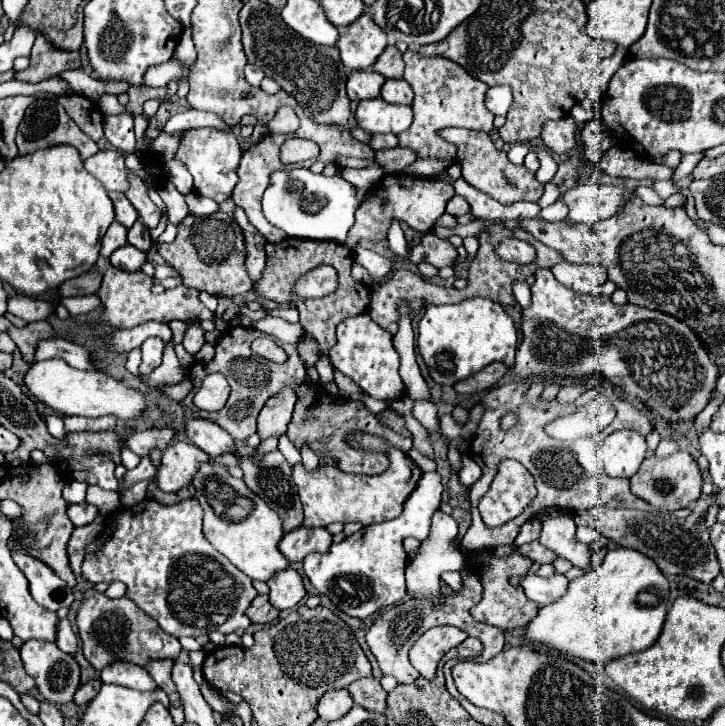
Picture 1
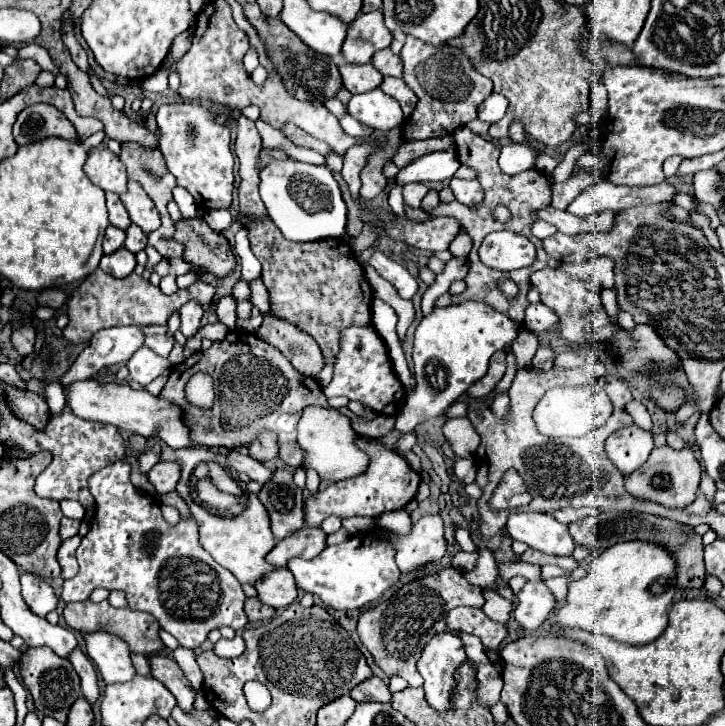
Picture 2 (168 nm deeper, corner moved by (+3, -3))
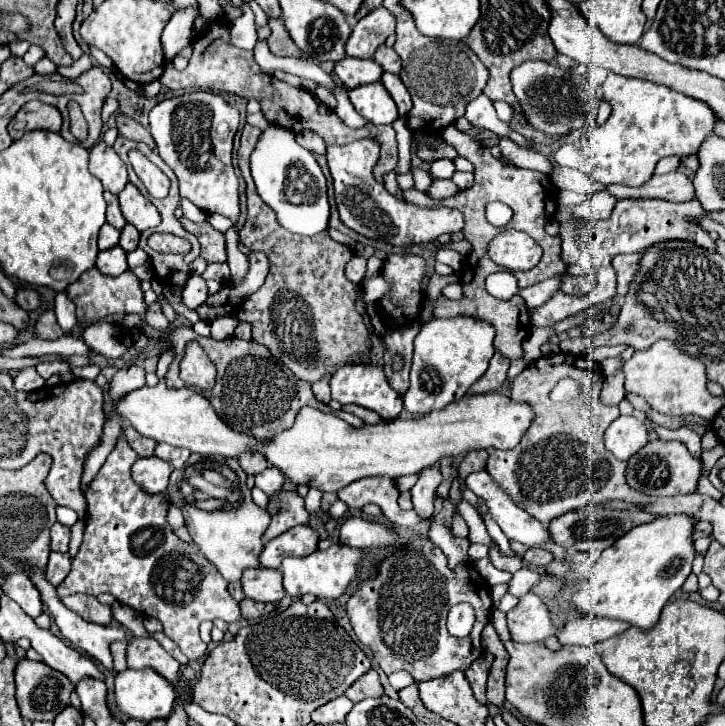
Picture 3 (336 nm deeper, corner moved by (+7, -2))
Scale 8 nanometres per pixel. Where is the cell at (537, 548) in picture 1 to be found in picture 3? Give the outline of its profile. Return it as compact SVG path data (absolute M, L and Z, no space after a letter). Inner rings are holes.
M528 549L526 553L524 553L524 557L522 557L528 565L532 565L532 567L546 567L550 561L552 561L552 553L550 551L546 551L546 549Z

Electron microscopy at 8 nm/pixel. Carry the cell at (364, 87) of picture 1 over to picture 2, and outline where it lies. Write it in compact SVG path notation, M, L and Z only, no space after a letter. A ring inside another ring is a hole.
M344 64L340 66L342 84L350 94L370 92L380 86L382 74L372 64Z

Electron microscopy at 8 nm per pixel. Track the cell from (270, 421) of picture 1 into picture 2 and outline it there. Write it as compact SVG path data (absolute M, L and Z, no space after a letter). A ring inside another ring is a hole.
M262 432L258 436L258 440L254 440L250 446L248 446L248 454L252 458L256 458L258 462L266 462L266 460L272 460L278 456L278 446L276 446L276 434L272 432Z

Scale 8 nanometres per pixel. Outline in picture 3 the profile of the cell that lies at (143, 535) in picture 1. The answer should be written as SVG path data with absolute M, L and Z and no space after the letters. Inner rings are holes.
M120 437L98 475L88 483L84 541L72 559L70 575L56 587L56 595L62 599L72 593L110 593L134 611L156 617L180 651L188 659L198 659L208 649L198 633L200 623L214 619L234 623L240 619L240 607L230 597L228 581L218 569L196 545L178 539L166 523L168 499L150 497L132 481L130 469L136 459L136 451Z

